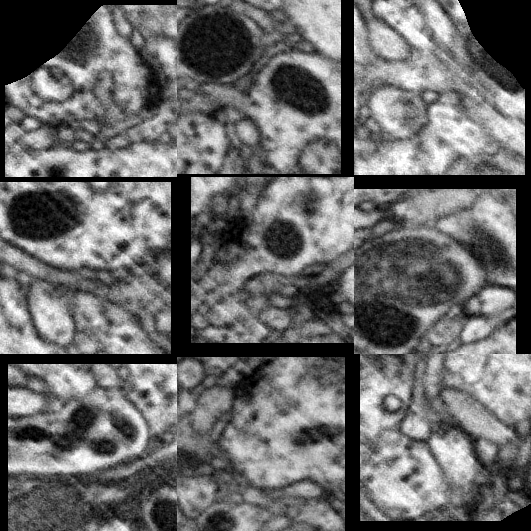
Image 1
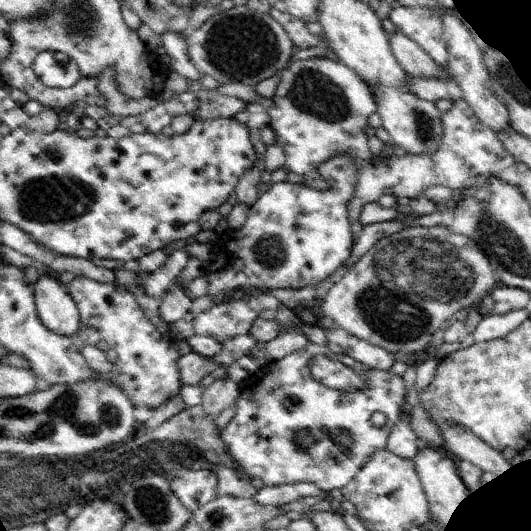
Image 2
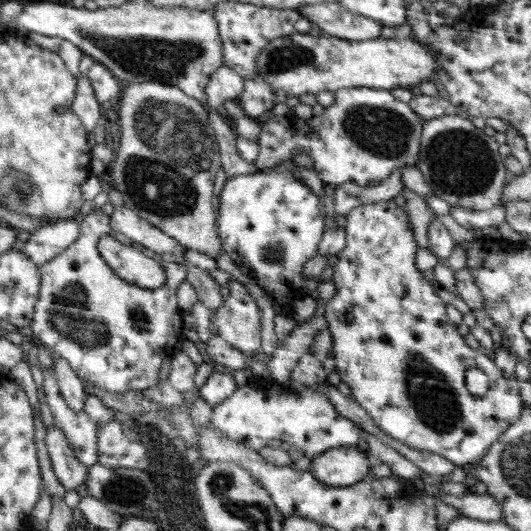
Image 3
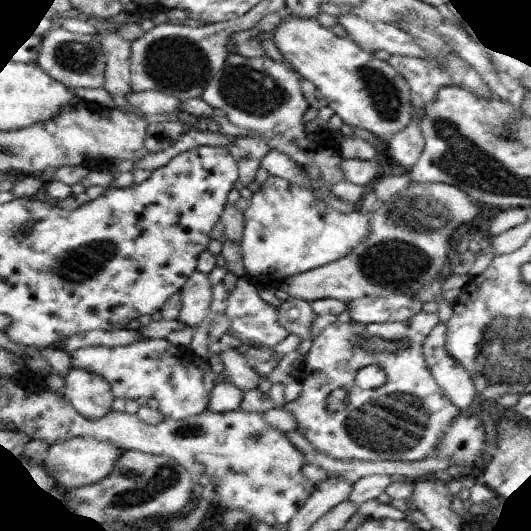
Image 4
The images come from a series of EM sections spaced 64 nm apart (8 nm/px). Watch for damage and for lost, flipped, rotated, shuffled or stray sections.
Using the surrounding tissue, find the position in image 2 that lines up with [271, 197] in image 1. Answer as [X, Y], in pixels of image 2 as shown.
[261, 208]

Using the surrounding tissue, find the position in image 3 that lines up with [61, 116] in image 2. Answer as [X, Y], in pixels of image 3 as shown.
[502, 353]

